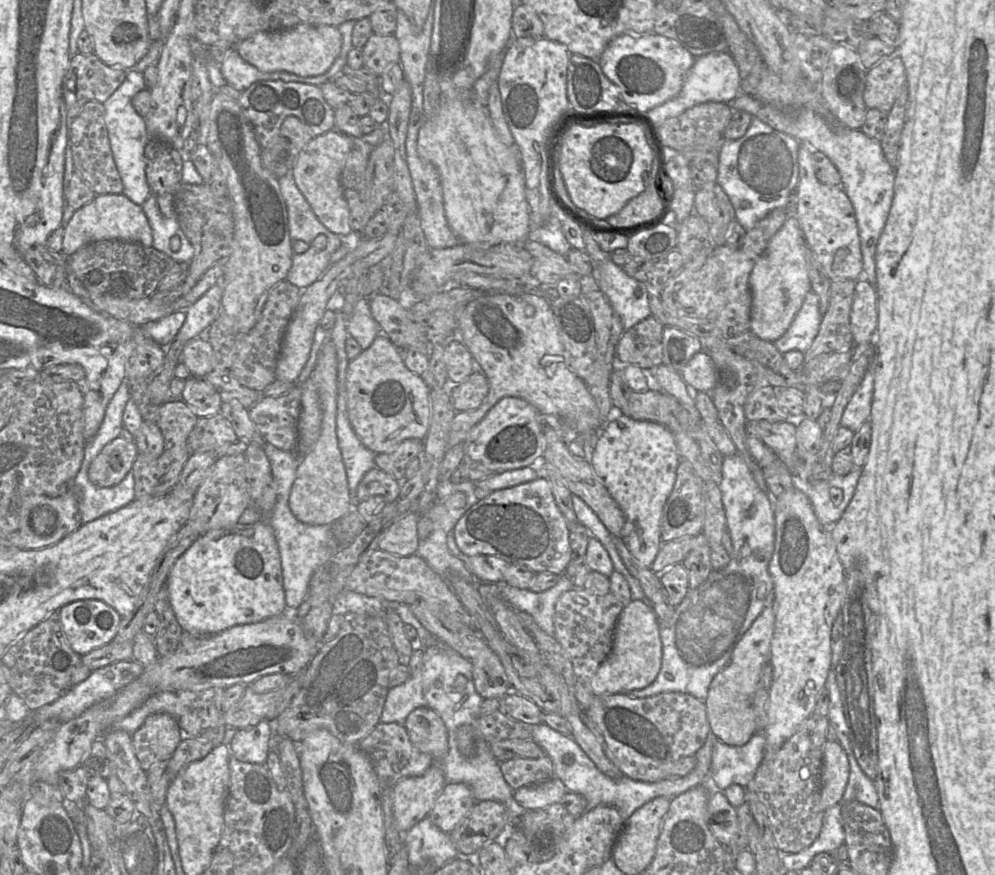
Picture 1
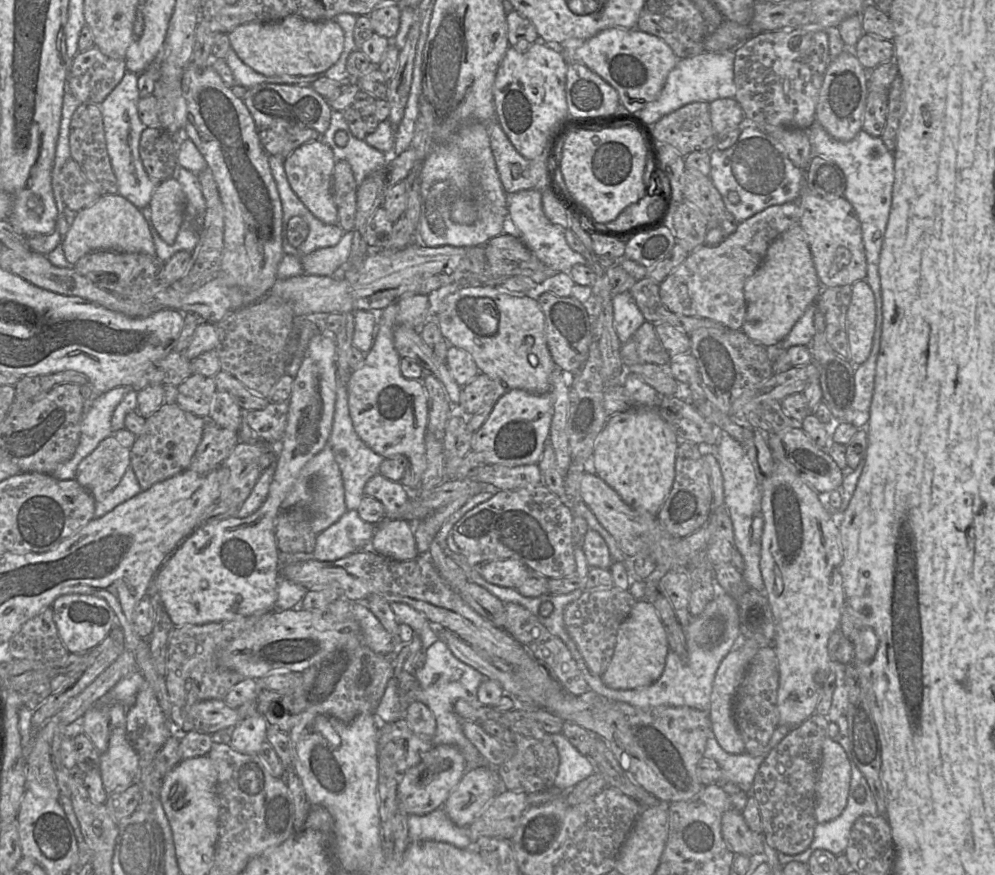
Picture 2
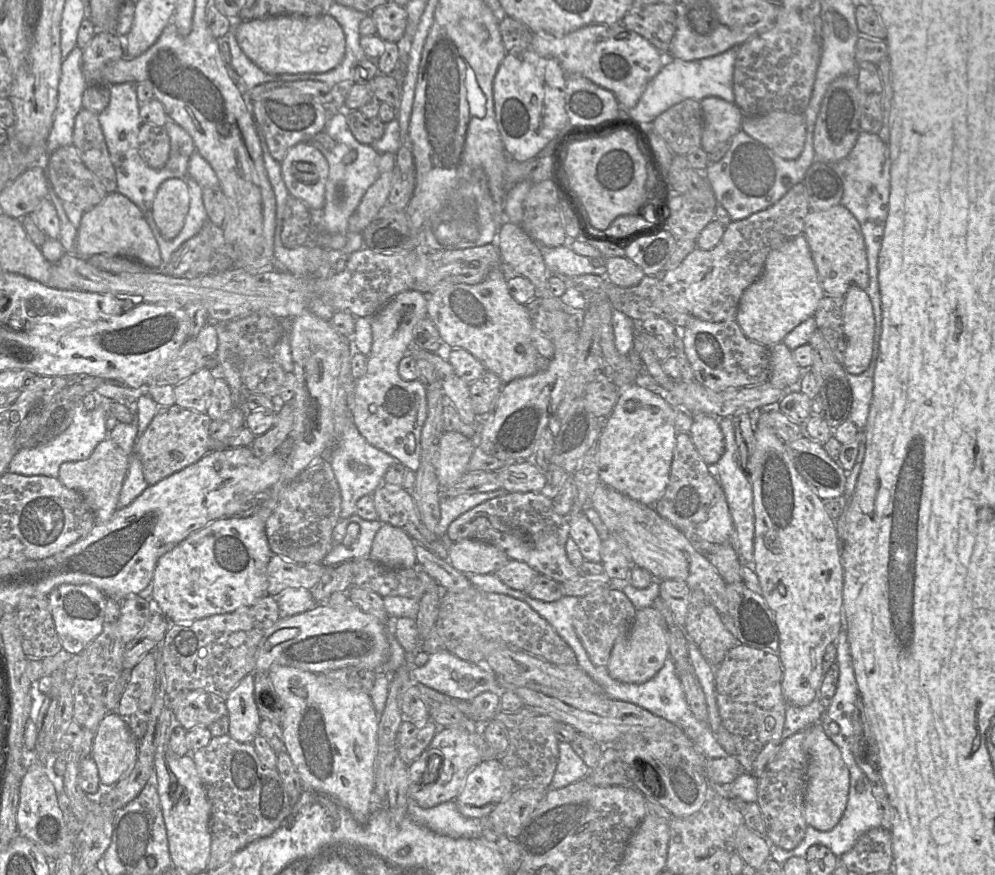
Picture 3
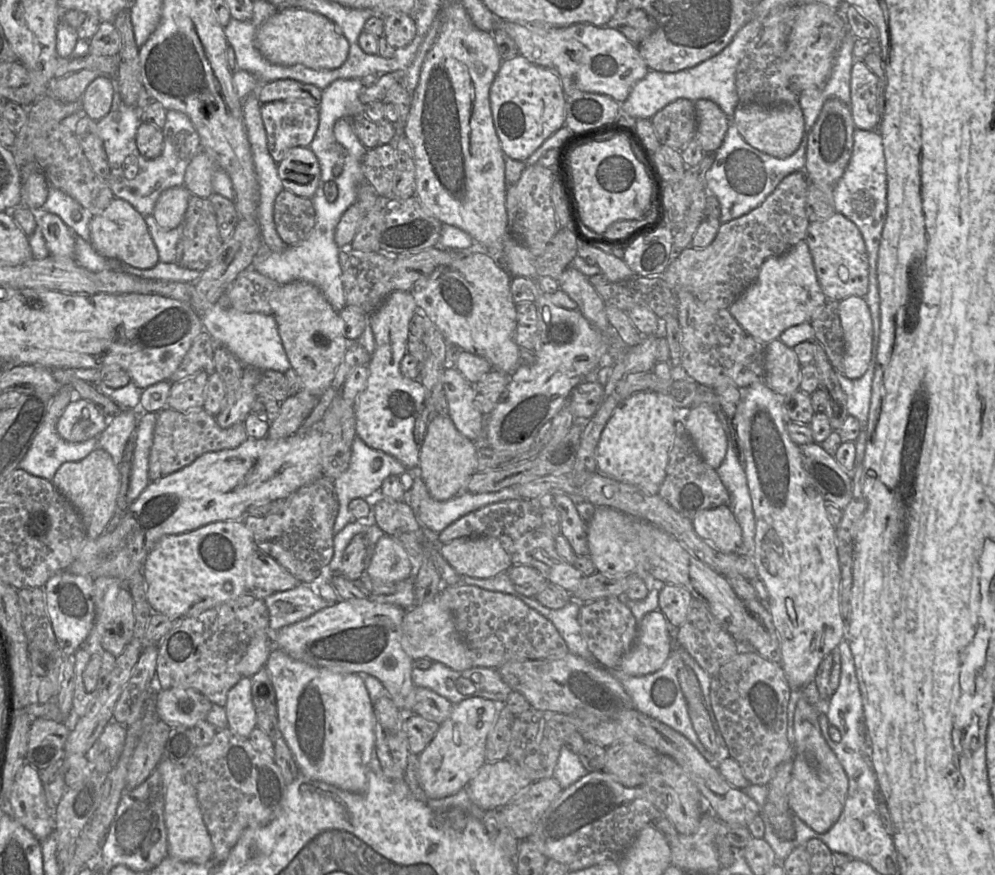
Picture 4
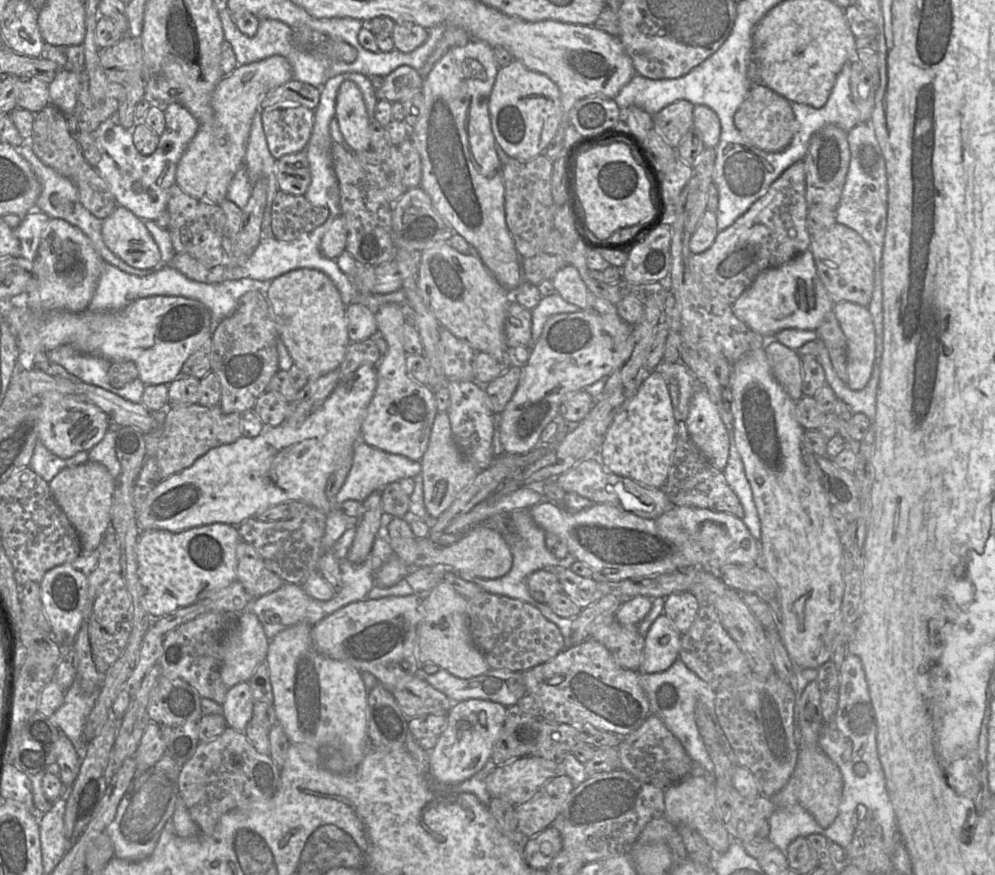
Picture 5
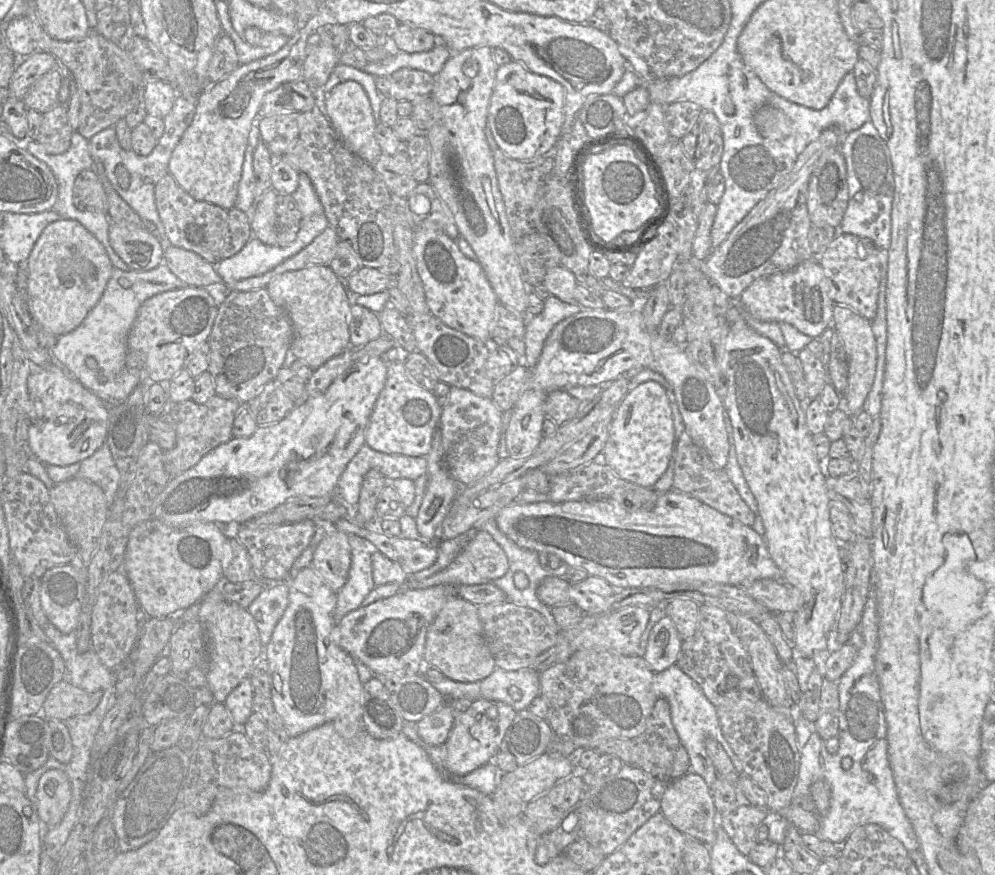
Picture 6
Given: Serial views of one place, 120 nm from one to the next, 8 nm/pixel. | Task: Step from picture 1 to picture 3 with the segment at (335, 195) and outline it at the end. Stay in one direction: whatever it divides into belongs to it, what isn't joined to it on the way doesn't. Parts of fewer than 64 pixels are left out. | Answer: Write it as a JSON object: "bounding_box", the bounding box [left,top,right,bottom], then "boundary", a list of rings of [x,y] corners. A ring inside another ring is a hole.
{"bounding_box":[281,143,329,211],"boundary":[[[298,143],[288,150],[281,168],[290,196],[304,202],[311,211],[321,211],[329,176],[329,164],[321,151],[310,143]]]}

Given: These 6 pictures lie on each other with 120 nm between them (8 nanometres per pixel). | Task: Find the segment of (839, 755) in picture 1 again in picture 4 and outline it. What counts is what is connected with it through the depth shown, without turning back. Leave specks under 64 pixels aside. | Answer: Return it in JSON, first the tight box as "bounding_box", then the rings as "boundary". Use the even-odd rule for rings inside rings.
{"bounding_box":[787,697,848,833],"boundary":[[[801,697],[794,714],[793,770],[787,786],[790,809],[817,833],[827,832],[839,819],[848,792],[848,777],[823,738],[817,708]]]}

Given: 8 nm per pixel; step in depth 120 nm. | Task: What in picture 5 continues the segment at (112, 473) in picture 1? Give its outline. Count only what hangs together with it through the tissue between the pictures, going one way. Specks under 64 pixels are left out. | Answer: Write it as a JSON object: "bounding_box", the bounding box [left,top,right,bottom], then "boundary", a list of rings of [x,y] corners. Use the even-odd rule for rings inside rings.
{"bounding_box":[49,461,115,555],"boundary":[[[93,461],[64,468],[49,482],[52,497],[78,533],[81,555],[96,550],[110,527],[114,487],[115,479],[107,468]]]}

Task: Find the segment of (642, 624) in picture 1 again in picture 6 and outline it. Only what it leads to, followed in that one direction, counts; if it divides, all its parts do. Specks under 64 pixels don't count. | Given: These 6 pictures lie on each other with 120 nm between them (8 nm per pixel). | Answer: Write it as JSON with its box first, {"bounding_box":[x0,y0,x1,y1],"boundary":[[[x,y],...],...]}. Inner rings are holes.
{"bounding_box":[643,616,682,673],"boundary":[[[665,616],[650,632],[643,658],[654,673],[663,672],[677,664],[682,642],[674,622]]]}

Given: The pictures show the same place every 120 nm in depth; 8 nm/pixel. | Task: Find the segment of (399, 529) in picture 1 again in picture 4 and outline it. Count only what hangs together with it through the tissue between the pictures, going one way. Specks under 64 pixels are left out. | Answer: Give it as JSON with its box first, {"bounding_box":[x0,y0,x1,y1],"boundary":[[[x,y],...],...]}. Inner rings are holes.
{"bounding_box":[367,534,414,583],"boundary":[[[384,534],[376,544],[367,574],[377,582],[393,583],[411,577],[413,569],[414,561],[399,539]]]}

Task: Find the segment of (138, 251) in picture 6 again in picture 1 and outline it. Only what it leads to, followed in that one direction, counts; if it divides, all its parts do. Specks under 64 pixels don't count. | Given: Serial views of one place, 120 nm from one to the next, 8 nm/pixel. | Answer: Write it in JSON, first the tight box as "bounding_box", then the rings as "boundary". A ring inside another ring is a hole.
{"bounding_box":[62,193,153,256],"boundary":[[[122,193],[99,194],[90,202],[75,210],[64,228],[62,254],[69,256],[91,241],[119,239],[139,243],[145,247],[153,244],[152,230],[141,206]]]}

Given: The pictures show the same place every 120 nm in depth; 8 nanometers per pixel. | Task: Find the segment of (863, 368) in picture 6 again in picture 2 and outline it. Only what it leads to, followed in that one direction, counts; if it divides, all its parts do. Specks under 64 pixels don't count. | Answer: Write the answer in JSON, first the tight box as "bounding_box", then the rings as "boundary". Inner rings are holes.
{"bounding_box":[846,280,875,365],"boundary":[[[866,280],[854,283],[851,286],[851,300],[846,313],[846,332],[849,345],[848,359],[854,365],[862,364],[869,357],[875,331],[875,317],[875,300],[870,286]]]}

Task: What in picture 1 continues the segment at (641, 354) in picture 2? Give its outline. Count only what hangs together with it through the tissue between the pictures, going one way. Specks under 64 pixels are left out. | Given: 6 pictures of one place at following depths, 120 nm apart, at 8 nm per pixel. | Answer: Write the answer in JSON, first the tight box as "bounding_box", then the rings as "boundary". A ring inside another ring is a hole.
{"bounding_box":[615,316,664,371],"boundary":[[[654,316],[640,321],[624,331],[616,345],[615,357],[622,364],[632,364],[644,371],[662,364],[662,333],[664,325]]]}

